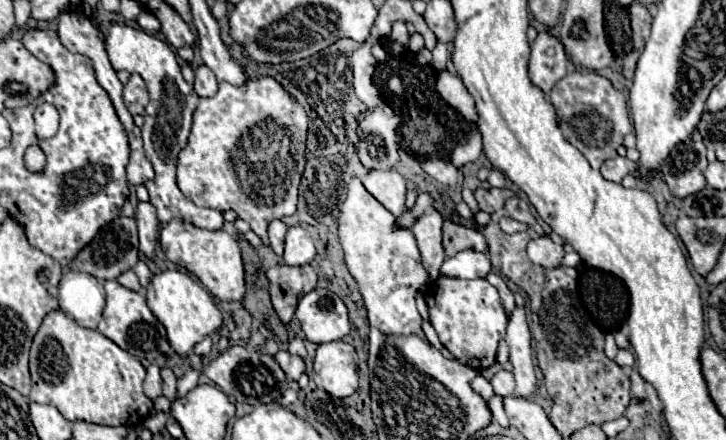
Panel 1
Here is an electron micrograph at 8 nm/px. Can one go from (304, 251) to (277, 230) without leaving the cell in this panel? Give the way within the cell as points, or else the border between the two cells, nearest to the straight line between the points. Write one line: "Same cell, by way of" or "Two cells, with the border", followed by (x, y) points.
Two cells, with the border (283, 257), (285, 249), (285, 238), (287, 235), (287, 230), (289, 229), (289, 225)

